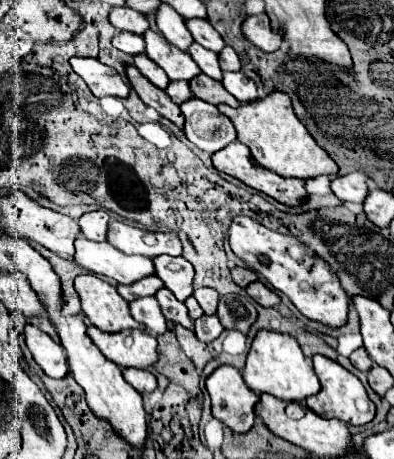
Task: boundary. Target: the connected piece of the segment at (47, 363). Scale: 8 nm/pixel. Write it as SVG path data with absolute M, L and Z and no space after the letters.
M27 325L25 337L33 359L49 377L63 379L69 373L65 349L59 343L55 343L47 333L37 329L35 325Z

